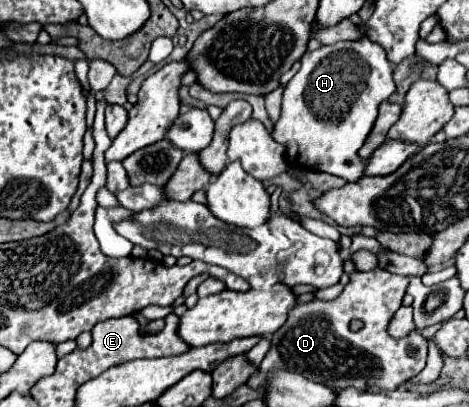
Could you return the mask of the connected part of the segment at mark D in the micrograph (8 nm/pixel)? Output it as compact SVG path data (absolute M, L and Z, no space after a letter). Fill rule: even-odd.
M374 268L370 272L352 272L350 274L350 282L344 286L344 290L334 298L334 300L310 300L306 304L296 304L290 314L288 320L270 336L270 350L264 356L260 370L268 372L272 368L282 368L288 372L296 372L312 382L324 384L332 390L340 390L340 388L348 388L354 386L358 390L366 390L366 388L382 388L382 390L396 390L398 386L402 386L404 382L408 382L410 378L414 378L420 370L424 370L426 366L426 354L428 354L428 342L426 338L422 338L420 332L410 332L404 340L392 340L386 332L388 320L392 318L392 312L396 312L396 308L402 306L402 298L406 294L408 288L408 278L406 276L398 276L380 268ZM350 320L362 320L364 326L360 332L352 332L348 328Z

